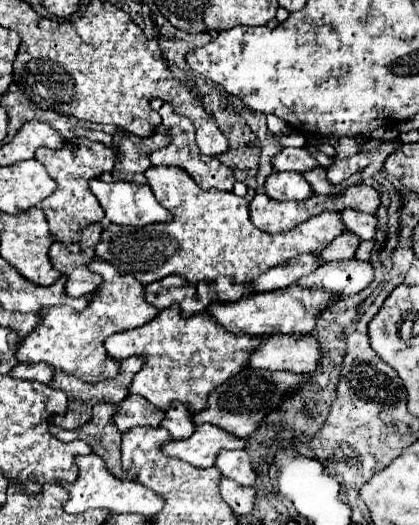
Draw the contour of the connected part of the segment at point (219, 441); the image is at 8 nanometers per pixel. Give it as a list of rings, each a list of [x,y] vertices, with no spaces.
[[[200,424],[196,432],[186,440],[172,440],[162,450],[168,456],[176,456],[196,468],[210,468],[216,462],[220,450],[240,450],[246,448],[246,440],[214,426]]]

